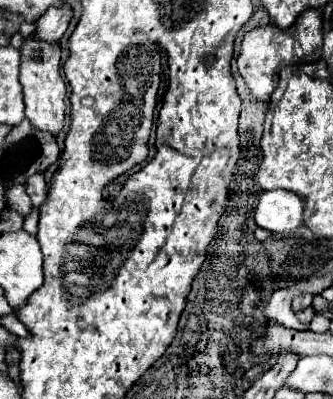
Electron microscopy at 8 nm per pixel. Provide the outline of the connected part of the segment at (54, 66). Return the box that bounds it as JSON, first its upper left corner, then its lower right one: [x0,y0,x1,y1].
[21,37,67,135]

